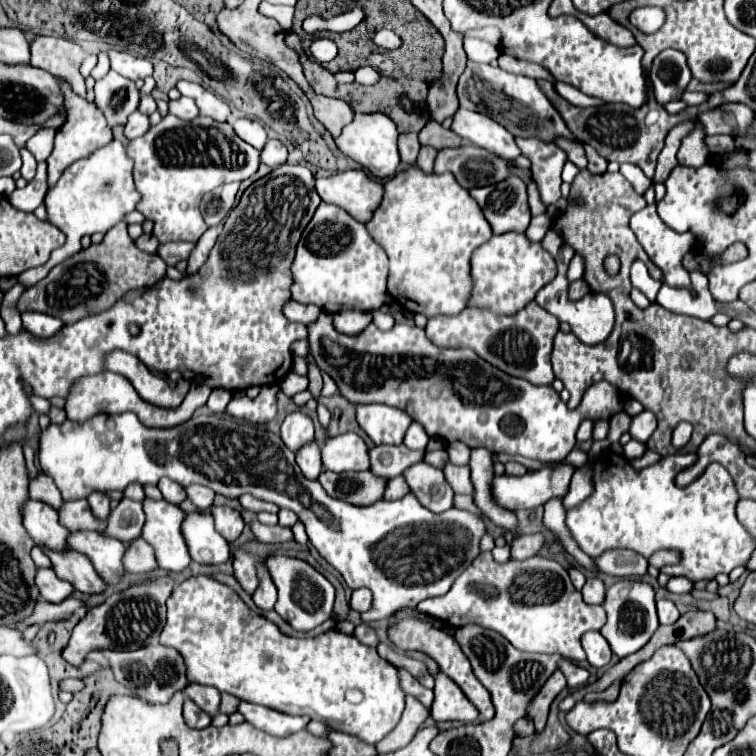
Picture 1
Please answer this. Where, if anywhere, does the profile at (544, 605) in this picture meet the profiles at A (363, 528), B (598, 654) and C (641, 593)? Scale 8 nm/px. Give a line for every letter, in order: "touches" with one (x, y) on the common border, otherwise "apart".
A: touches (452, 583)
B: touches (581, 638)
C: touches (605, 616)

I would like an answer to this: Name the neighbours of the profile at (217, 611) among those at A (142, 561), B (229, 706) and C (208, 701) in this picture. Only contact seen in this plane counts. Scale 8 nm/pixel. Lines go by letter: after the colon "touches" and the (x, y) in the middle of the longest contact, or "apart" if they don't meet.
A: apart
B: touches (234, 696)
C: touches (206, 685)

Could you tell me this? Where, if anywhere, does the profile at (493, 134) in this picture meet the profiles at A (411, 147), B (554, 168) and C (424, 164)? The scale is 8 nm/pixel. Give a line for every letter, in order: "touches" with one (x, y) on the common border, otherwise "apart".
A: apart
B: touches (516, 145)
C: apart

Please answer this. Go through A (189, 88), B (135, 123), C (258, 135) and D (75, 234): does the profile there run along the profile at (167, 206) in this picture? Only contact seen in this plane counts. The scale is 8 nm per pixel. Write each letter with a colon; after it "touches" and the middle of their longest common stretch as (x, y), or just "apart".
A: touches (214, 119)
B: touches (140, 135)
C: touches (242, 139)
D: touches (132, 176)

